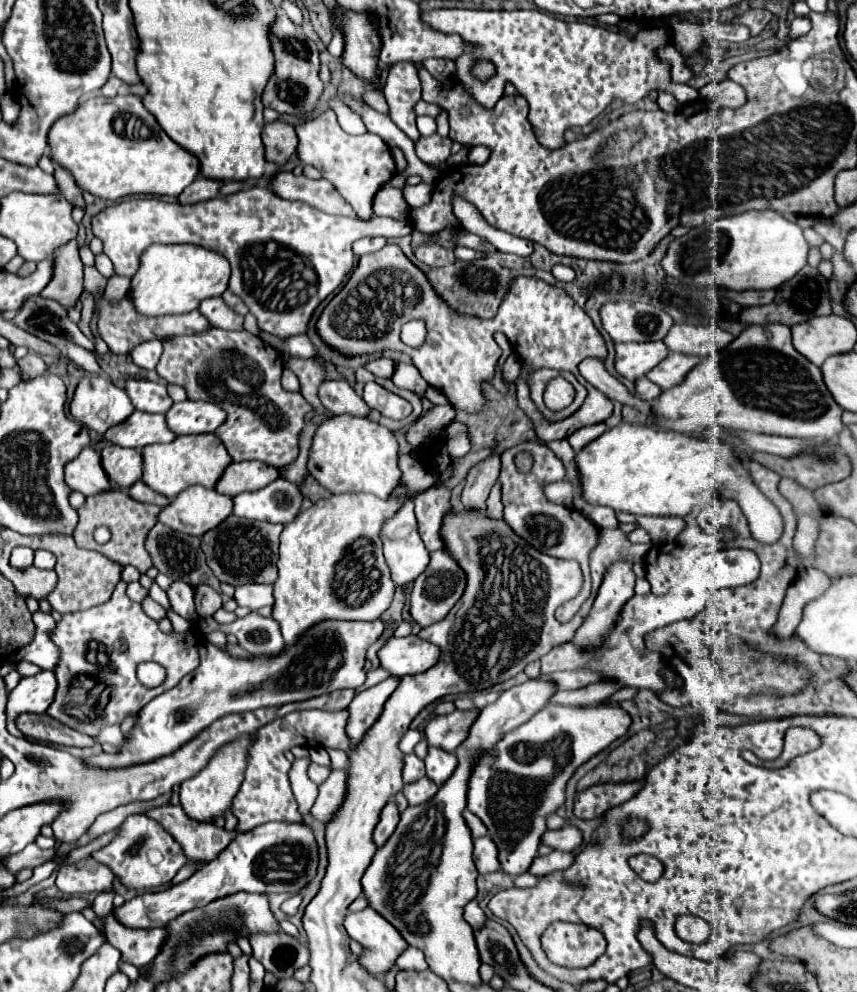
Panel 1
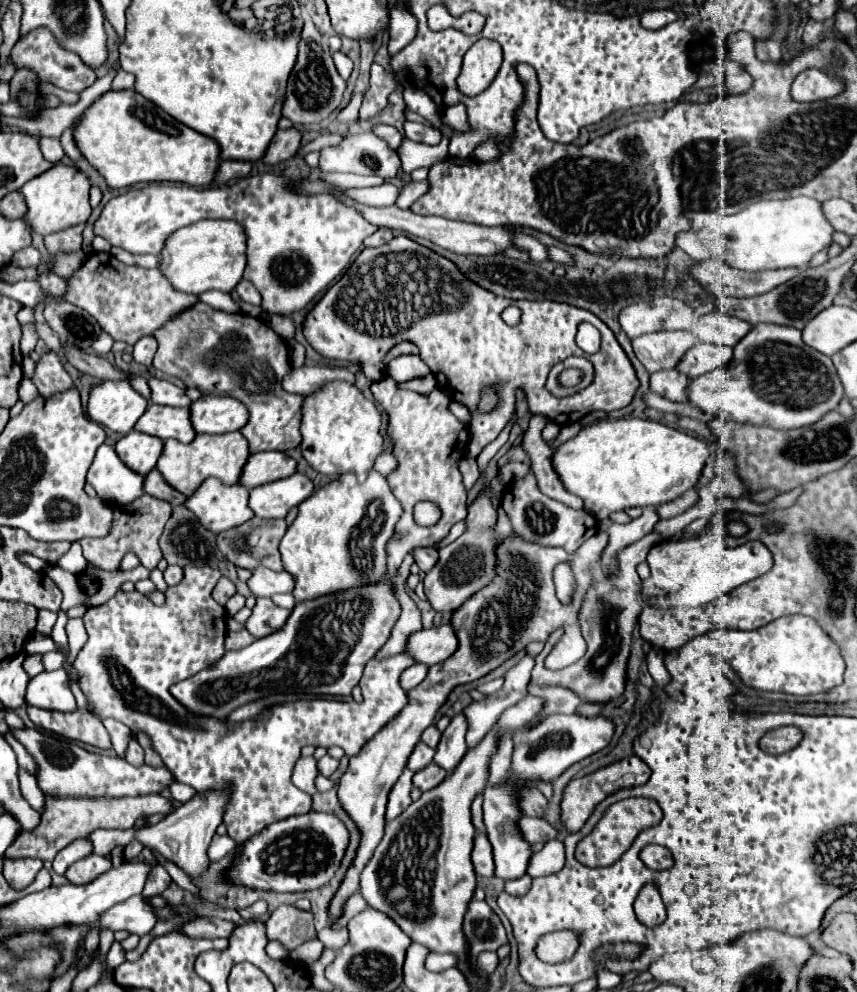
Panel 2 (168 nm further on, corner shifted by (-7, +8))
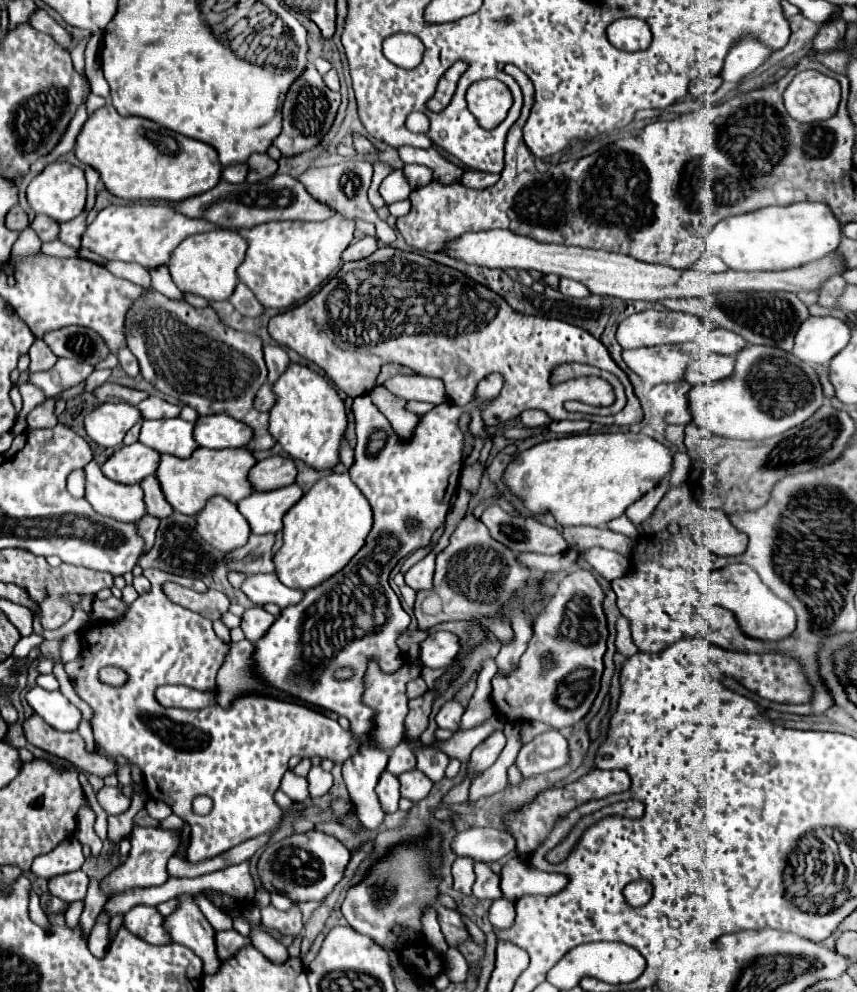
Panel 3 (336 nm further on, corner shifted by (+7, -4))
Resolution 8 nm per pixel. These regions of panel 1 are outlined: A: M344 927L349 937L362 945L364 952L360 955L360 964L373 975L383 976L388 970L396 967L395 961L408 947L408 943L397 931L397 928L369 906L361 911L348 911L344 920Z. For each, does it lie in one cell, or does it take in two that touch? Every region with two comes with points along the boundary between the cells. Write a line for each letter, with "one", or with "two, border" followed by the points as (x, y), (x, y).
A: one

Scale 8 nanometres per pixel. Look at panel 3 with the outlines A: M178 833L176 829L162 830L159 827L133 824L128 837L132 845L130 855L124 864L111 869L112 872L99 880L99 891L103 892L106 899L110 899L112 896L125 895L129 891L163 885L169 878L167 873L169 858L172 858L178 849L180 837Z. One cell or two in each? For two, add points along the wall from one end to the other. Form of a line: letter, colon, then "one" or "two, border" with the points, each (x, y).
A: one

